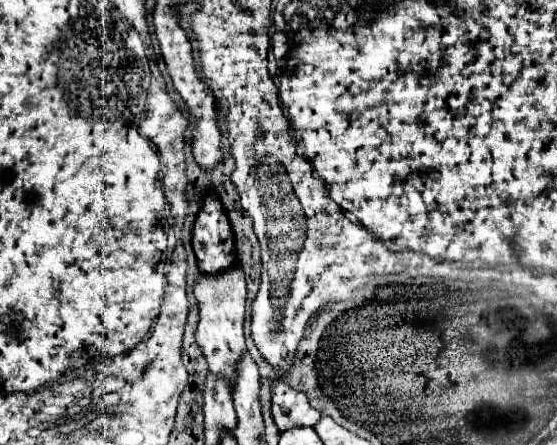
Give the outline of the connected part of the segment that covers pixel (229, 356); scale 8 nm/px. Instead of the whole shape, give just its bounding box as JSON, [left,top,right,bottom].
[195,265,245,389]

